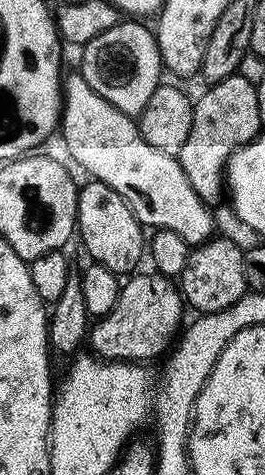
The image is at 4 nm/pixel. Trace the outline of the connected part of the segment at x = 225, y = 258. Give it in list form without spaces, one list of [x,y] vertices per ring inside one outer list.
[[[212,236],[211,240],[194,246],[185,263],[185,271],[177,278],[184,302],[190,308],[192,305],[196,309],[194,312],[199,315],[225,311],[225,307],[233,307],[237,299],[241,299],[249,291],[245,283],[244,246],[219,236]]]

